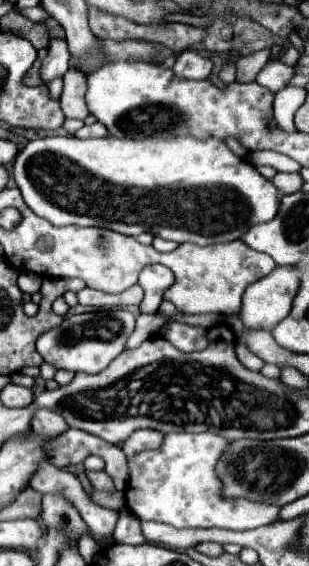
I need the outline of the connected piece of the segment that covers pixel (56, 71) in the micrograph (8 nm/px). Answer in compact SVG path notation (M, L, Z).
M53 38L49 44L49 56L43 60L41 66L41 78L45 84L49 84L53 78L63 76L69 70L69 50L65 44L65 38Z

